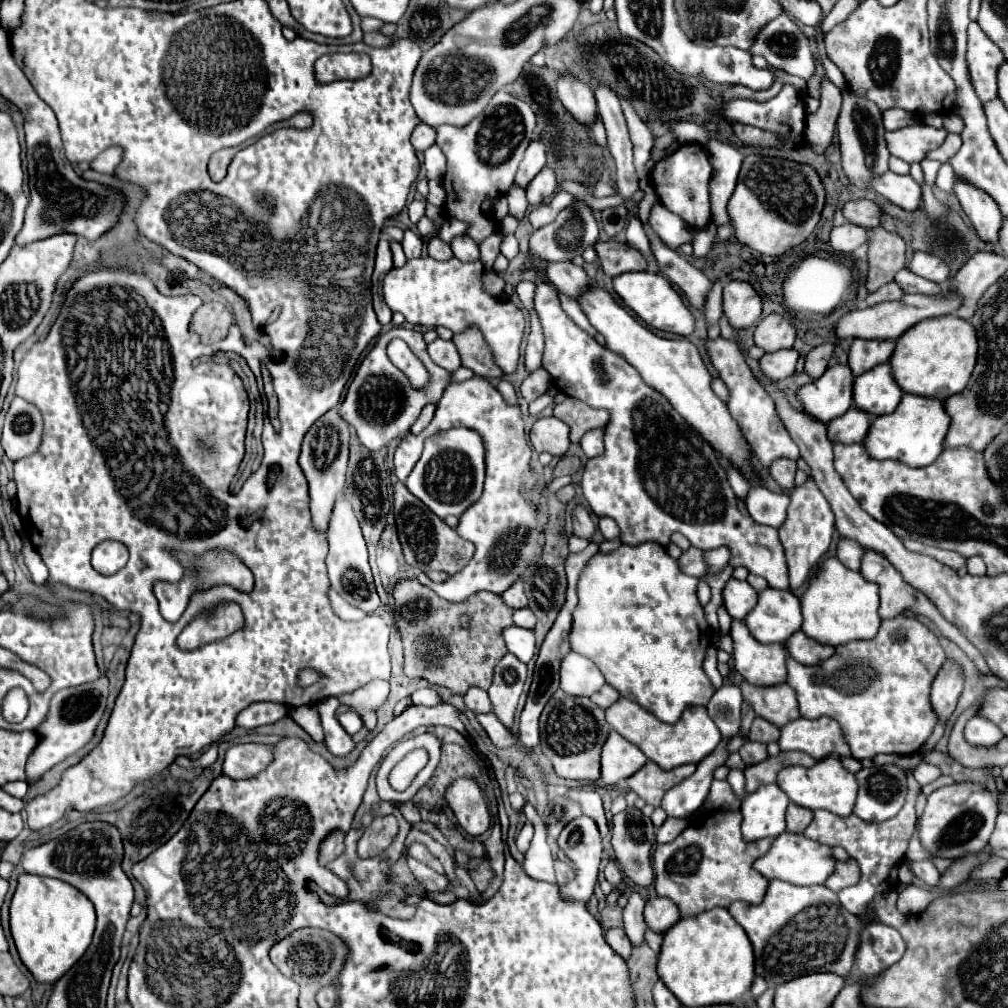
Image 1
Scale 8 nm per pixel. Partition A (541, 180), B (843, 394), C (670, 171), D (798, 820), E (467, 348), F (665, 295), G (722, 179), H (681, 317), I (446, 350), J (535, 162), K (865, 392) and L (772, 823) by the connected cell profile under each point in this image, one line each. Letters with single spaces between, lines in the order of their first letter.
A
B
C
D
E
F H
G
I
J
K
L

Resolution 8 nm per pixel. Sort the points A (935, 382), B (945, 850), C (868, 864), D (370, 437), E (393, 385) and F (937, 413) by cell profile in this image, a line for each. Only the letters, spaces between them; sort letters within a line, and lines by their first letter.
A
B
C
D E
F

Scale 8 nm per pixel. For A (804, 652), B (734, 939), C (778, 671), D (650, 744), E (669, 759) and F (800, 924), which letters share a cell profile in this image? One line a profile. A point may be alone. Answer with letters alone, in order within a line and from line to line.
A
B
C
D E
F

